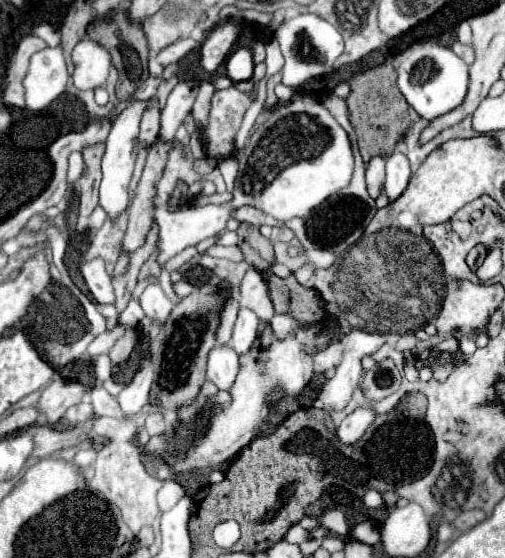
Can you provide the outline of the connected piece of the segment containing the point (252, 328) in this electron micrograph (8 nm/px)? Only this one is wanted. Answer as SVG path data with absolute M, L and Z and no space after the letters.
M241 308L237 322L235 322L235 328L233 328L233 338L231 338L231 348L239 356L249 354L249 350L257 338L257 326L259 326L257 316L253 316L253 312Z

